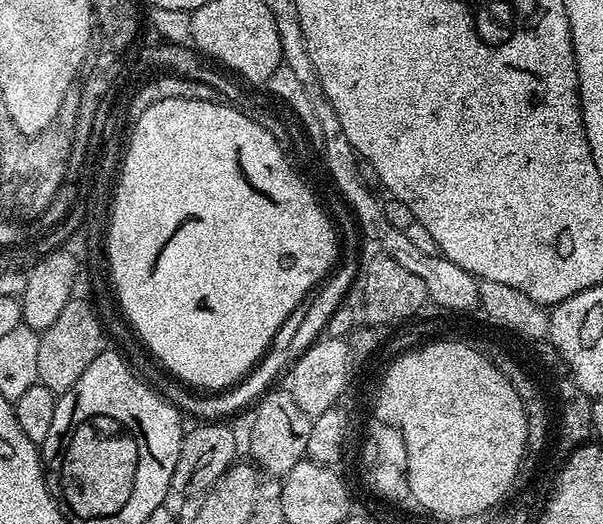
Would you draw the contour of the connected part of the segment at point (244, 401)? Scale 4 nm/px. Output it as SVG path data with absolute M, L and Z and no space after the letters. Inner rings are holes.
M305 300L302 303L298 303L298 307L294 307L294 311L286 319L286 323L282 323L282 327L278 327L278 331L274 335L271 345L268 347L268 352L265 353L235 385L223 391L213 392L211 395L197 395L187 388L179 387L180 389L176 389L170 394L172 404L187 414L187 416L189 413L190 416L196 417L192 419L203 419L208 423L216 423L221 419L228 419L231 413L236 413L239 409L246 408L248 404L251 406L257 398L269 392L270 386L273 384L271 381L274 380L280 372L282 372L281 374L285 372L288 362L284 356L284 351L288 349L289 344L293 342L294 336L301 336L302 330L305 328L303 319L306 317L307 305L308 302Z

